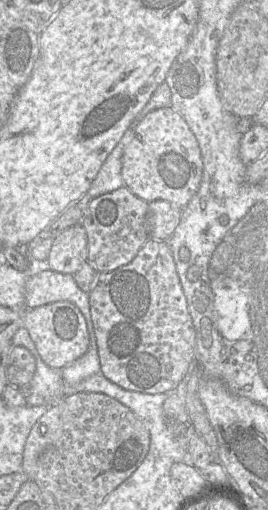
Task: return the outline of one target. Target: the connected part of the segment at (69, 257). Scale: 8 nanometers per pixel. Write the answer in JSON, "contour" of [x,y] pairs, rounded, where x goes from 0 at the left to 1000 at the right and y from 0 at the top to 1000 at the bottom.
{"contour":[[[302,439],[272,441],[198,465],[168,522],[190,531],[272,539],[325,514],[325,463]]]}

